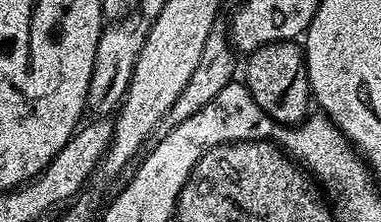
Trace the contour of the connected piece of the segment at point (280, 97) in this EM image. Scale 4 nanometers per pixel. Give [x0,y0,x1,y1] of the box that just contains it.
[244,40,311,126]

